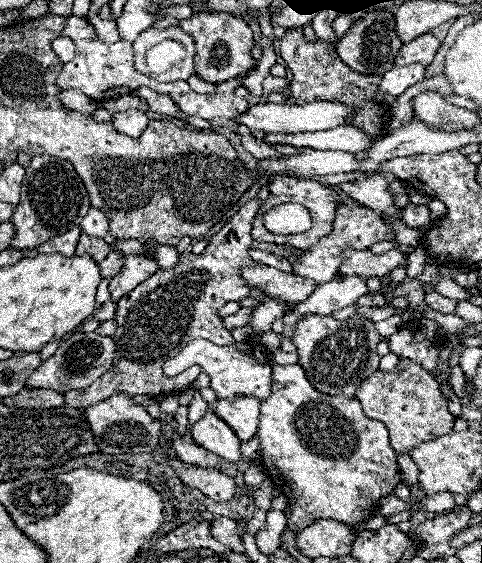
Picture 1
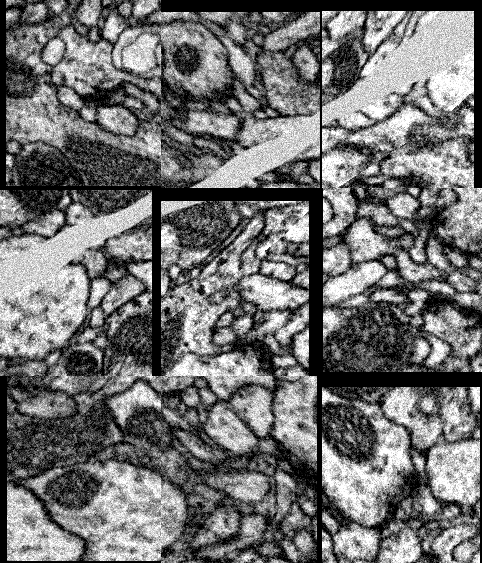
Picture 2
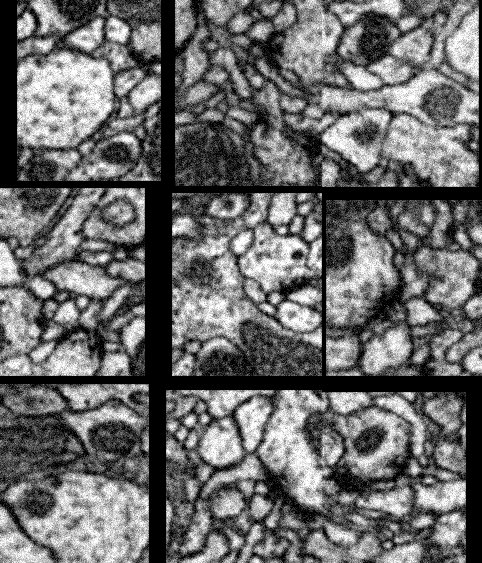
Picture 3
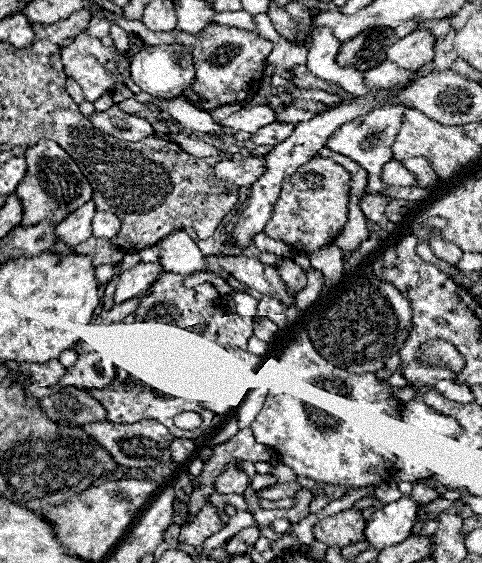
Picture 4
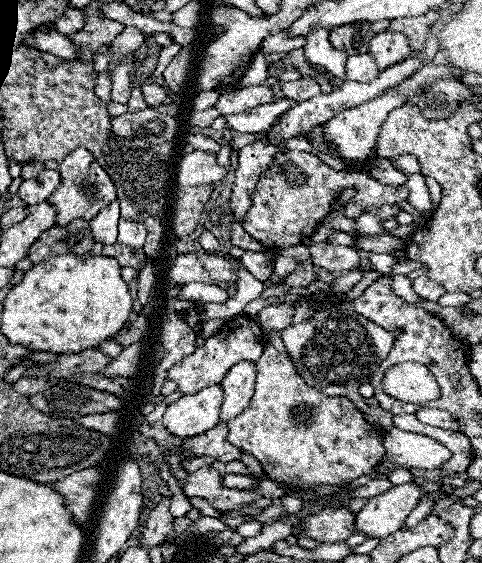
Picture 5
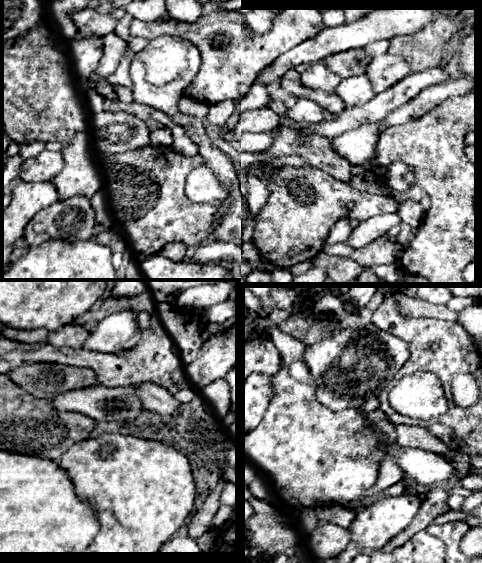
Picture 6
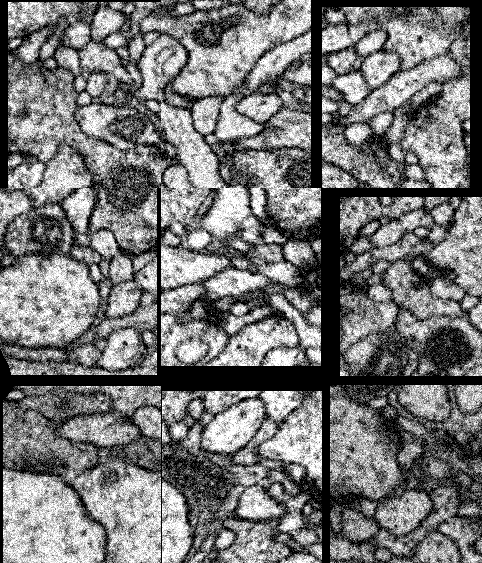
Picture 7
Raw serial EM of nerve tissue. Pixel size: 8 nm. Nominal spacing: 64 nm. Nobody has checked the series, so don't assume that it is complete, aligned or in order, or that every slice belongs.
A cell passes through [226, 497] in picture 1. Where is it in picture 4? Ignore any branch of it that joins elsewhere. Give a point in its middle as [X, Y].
[234, 481]

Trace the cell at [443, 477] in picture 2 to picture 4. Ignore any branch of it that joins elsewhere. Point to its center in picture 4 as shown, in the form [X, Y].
[474, 418]

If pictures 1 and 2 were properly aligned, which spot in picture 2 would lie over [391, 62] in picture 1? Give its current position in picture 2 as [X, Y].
[358, 75]

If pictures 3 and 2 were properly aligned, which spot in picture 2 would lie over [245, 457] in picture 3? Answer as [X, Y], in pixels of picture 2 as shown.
[263, 437]

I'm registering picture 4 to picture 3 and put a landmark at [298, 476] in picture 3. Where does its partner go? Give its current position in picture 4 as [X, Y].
[296, 455]

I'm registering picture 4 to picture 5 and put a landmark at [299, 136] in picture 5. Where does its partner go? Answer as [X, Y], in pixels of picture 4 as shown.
[315, 146]

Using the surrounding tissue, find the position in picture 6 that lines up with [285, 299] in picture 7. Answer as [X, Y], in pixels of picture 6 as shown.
[274, 319]

